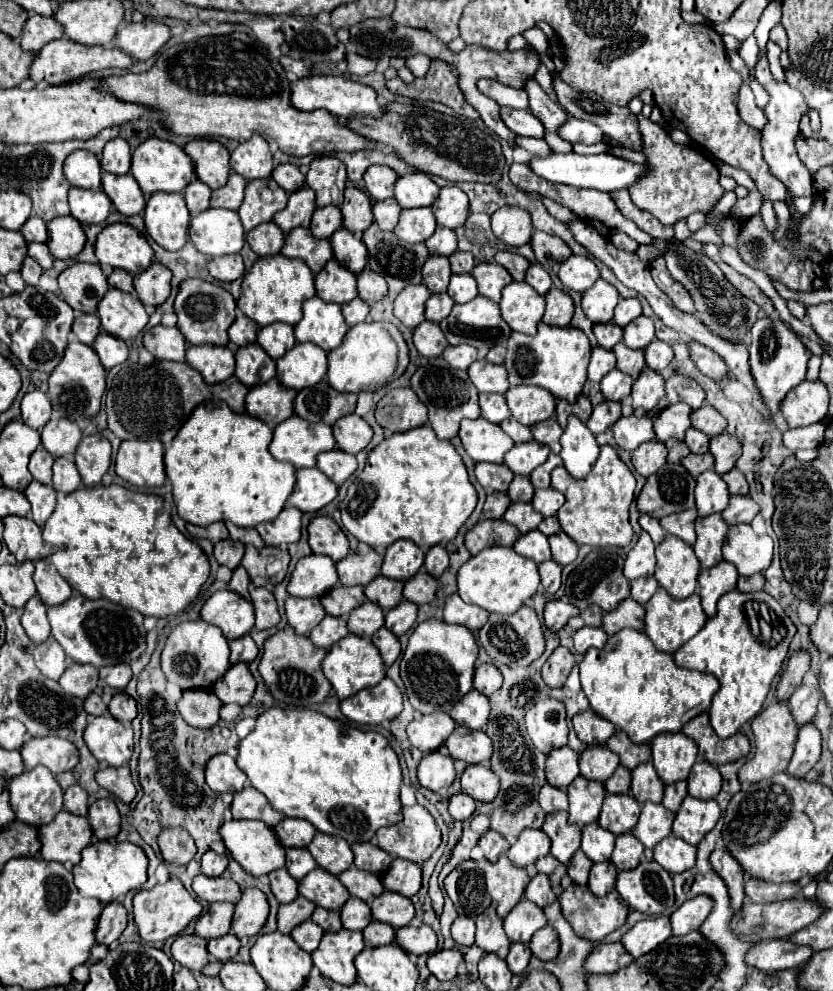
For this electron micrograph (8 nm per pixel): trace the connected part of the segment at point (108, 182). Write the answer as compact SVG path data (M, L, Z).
M102 172L102 190L108 194L108 198L112 200L112 204L116 206L116 210L118 210L120 214L124 214L124 216L136 216L136 214L140 214L140 212L144 210L144 206L146 206L146 196L144 196L144 192L140 190L140 186L138 186L138 182L134 180L132 174L122 174L122 176L118 176L118 174L110 174L110 172Z

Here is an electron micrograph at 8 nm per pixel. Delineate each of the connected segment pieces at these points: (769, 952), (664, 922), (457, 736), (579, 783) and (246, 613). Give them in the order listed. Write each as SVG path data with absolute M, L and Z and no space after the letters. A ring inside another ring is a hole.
M770 940L760 942L752 946L744 958L746 966L762 970L766 974L774 974L780 970L800 968L808 958L812 956L812 950L808 946L792 946L788 940Z
M658 916L658 918L646 918L636 922L624 936L622 946L632 958L640 958L648 954L648 950L654 950L672 934L670 930L670 918Z
M456 726L446 746L454 760L466 760L468 764L486 764L492 756L492 740L484 732L466 726Z
M574 778L574 782L567 788L568 800L570 800L570 818L568 822L576 826L586 826L590 822L596 822L600 816L600 808L606 796L604 784L594 782L588 778Z
M218 590L212 594L200 610L202 620L218 626L228 640L248 634L254 626L252 604L230 590Z

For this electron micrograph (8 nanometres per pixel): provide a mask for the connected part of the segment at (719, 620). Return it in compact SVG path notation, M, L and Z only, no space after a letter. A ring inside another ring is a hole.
M732 590L720 598L718 614L708 618L704 628L674 652L674 662L680 668L700 670L720 680L720 690L710 706L710 724L720 738L730 738L740 730L744 722L752 720L762 710L772 680L788 656L788 646L794 634L796 626L772 596L766 592L744 594ZM760 620L770 624L768 634L762 630Z

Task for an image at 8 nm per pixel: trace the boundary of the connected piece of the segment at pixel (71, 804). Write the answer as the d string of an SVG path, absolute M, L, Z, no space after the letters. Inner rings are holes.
M70 786L64 792L64 810L78 814L78 816L86 816L88 812L88 794L84 788L80 786Z

